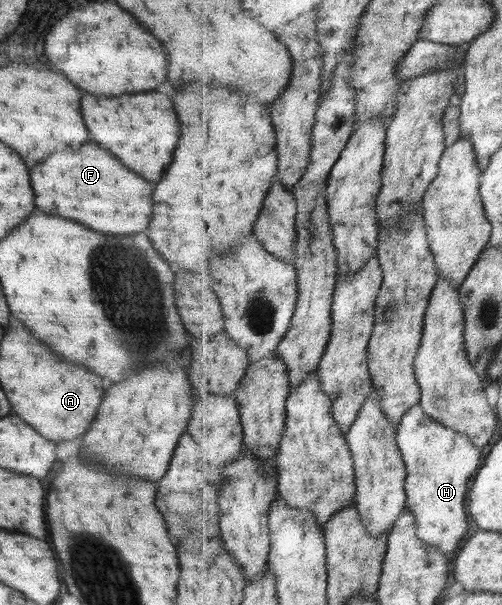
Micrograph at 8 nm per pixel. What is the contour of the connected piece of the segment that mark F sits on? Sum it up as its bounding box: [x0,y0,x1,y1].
[29,144,151,234]

